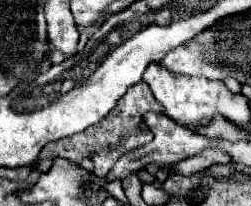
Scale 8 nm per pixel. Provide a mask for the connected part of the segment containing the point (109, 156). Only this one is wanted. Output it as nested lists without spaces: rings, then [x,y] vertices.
[[[140,82],[136,86],[132,86],[122,98],[120,98],[120,104],[116,104],[116,108],[112,108],[112,112],[100,122],[100,124],[94,124],[92,128],[86,128],[84,132],[76,134],[76,136],[70,136],[70,138],[64,138],[64,140],[57,140],[44,146],[44,152],[40,154],[40,160],[42,158],[54,158],[54,156],[62,156],[62,158],[68,158],[76,164],[80,164],[80,160],[92,160],[94,162],[94,172],[98,176],[106,176],[108,170],[116,164],[116,160],[124,154],[124,152],[130,152],[130,150],[136,150],[140,146],[144,146],[146,142],[152,140],[152,134],[146,132],[146,130],[140,130],[140,124],[142,124],[142,114],[148,112],[148,110],[154,110],[164,114],[164,108],[154,100],[154,96],[148,84]]]

